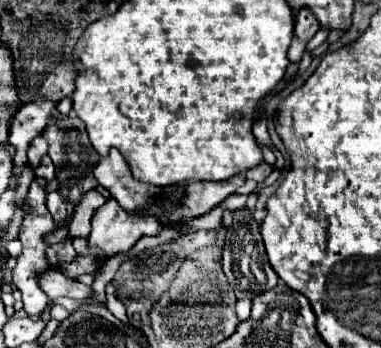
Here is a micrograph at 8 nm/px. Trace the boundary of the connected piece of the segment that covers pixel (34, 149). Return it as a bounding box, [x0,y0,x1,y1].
[28,136,48,168]

